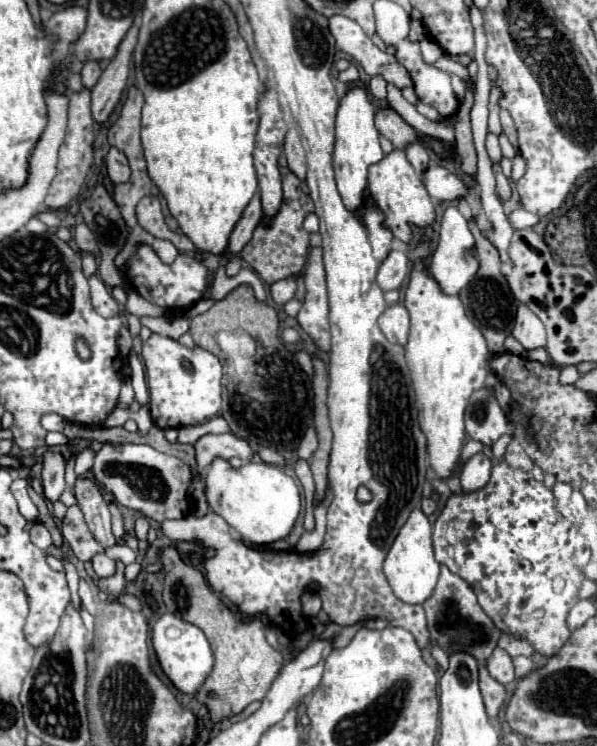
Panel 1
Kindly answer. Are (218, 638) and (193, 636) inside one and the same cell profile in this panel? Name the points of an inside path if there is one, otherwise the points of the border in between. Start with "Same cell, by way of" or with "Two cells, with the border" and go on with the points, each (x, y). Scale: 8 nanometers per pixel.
Two cells, with the border (164, 610), (173, 613), (173, 615), (187, 623), (191, 623), (191, 625), (196, 625), (205, 633), (214, 657), (213, 670), (207, 677)

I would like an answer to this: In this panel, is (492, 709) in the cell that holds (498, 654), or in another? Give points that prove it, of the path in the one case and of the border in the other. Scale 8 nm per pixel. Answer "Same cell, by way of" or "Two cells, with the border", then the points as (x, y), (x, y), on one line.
Two cells, with the border (485, 664), (489, 670), (489, 675), (508, 687)

